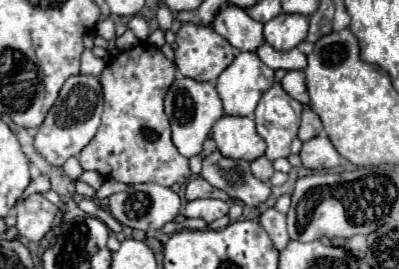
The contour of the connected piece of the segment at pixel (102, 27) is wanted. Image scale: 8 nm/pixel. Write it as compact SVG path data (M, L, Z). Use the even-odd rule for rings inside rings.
M102 20L94 26L94 34L102 36L106 42L110 42L114 38L114 22L112 20Z

